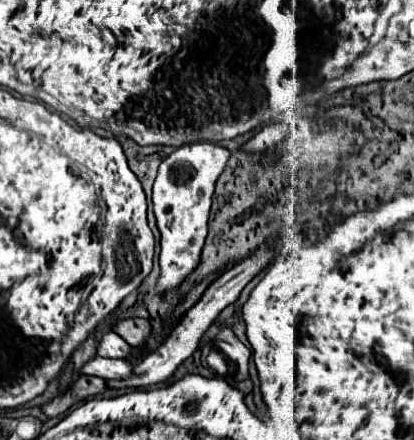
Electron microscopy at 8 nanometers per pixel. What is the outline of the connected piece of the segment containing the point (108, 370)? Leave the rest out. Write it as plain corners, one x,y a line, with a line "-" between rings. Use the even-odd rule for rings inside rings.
93,357
81,367
83,375
101,377
105,381
125,379
127,375
131,375
131,371
133,371
133,365
127,363
127,359
105,359
105,357

